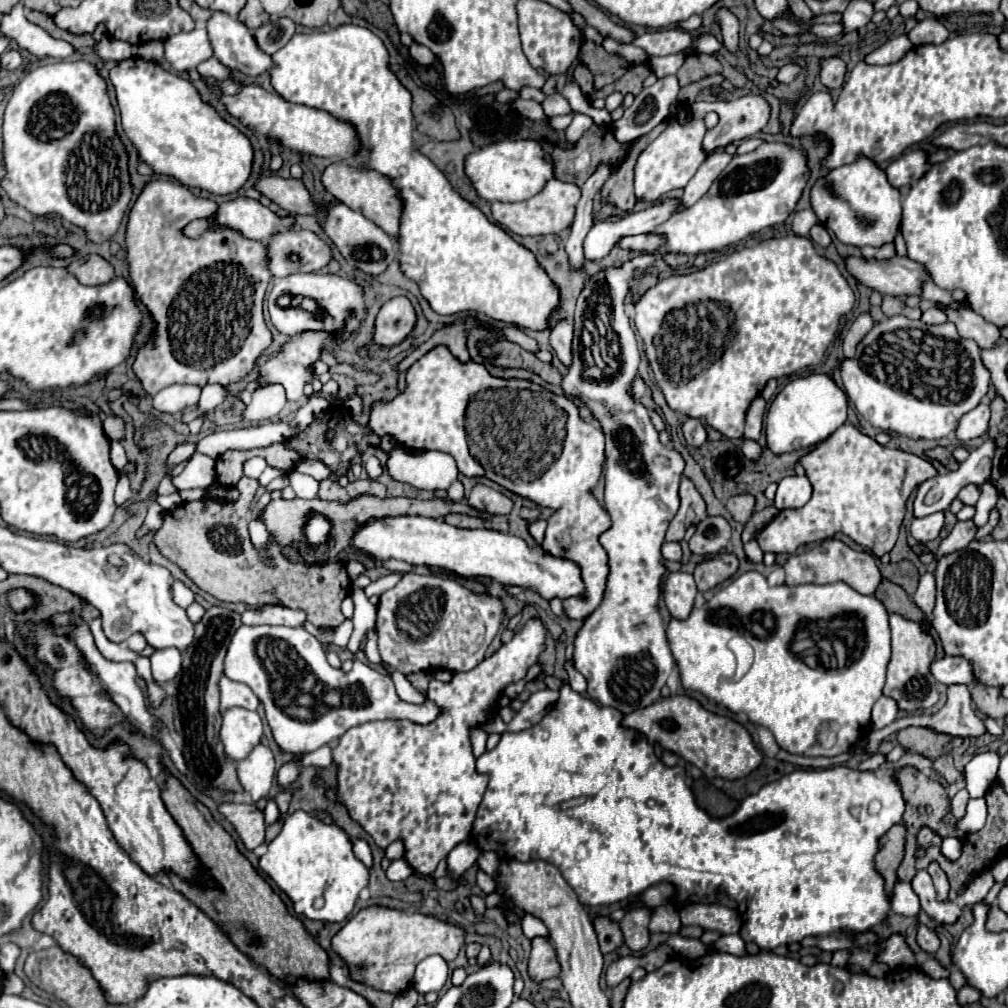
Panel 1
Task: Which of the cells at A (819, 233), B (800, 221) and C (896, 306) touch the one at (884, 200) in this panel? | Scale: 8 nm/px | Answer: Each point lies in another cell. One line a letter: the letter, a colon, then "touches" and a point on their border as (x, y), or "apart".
A: touches (823, 226)
B: touches (815, 215)
C: apart

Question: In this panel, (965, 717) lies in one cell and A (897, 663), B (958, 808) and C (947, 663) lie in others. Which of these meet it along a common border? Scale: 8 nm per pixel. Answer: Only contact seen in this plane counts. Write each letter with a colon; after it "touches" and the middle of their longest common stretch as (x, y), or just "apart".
A: touches (921, 711)
B: apart
C: touches (959, 683)

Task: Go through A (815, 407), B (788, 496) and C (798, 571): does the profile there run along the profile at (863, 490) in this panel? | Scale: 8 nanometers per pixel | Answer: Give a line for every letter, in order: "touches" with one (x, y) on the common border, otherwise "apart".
A: touches (827, 437)
B: touches (806, 502)
C: touches (869, 552)

